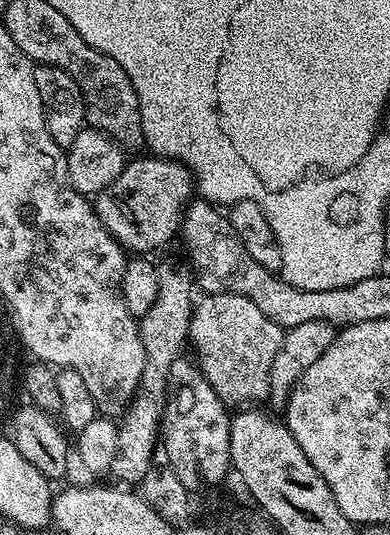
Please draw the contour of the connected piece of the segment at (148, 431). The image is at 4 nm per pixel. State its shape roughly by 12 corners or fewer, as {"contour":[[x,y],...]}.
{"contour":[[162,270],[139,319],[141,384],[120,416],[112,477],[140,484],[163,431],[169,370],[195,306],[188,270]]}

